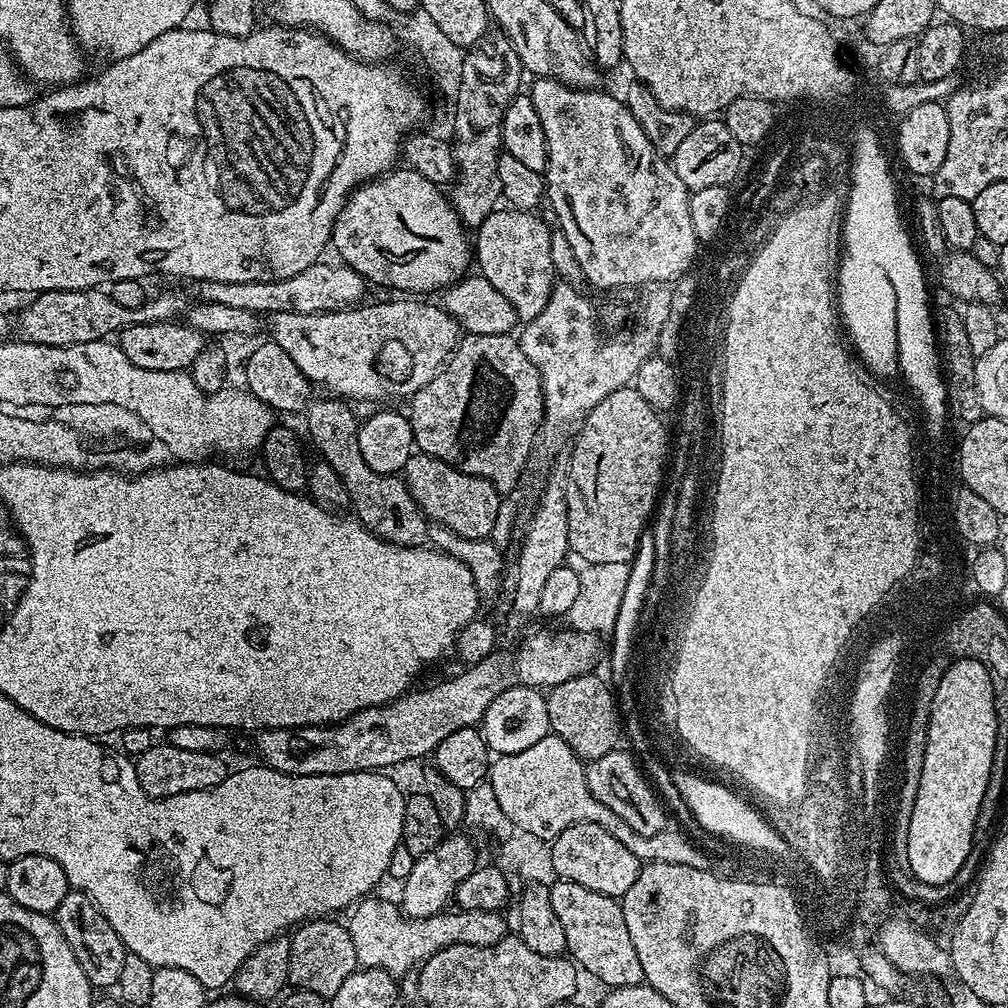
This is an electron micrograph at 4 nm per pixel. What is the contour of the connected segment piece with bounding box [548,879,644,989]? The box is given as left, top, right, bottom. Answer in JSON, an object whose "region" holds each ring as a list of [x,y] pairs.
{"region":[[[557,879],[548,890],[548,901],[554,906],[557,922],[566,930],[566,952],[577,965],[602,978],[609,989],[643,984],[642,962],[638,962],[638,950],[626,930],[626,918],[621,901],[615,896],[586,890],[569,880]]]}

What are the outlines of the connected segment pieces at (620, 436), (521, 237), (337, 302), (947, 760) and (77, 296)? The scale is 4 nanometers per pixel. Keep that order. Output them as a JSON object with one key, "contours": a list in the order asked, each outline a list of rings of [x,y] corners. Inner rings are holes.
{"contours":[[[[629,386],[602,398],[579,425],[576,445],[568,456],[570,488],[574,493],[568,497],[568,547],[582,554],[586,561],[626,563],[634,560],[639,539],[646,535],[662,496],[660,479],[664,476],[664,455],[670,452],[670,436],[668,438],[664,433],[664,424],[660,420],[663,420],[661,413],[652,408],[634,386]]],[[[497,210],[492,212],[486,219],[480,223],[480,227],[475,229],[474,232],[474,264],[477,268],[479,275],[486,278],[486,282],[490,282],[490,286],[494,286],[494,290],[498,290],[498,294],[504,295],[505,298],[509,299],[510,306],[514,306],[514,314],[516,315],[517,321],[527,322],[533,320],[542,312],[543,307],[546,306],[546,302],[550,298],[552,289],[556,287],[558,283],[558,277],[556,270],[554,268],[554,261],[551,257],[551,232],[552,228],[550,224],[547,224],[542,217],[538,215],[535,211],[517,211],[517,210],[506,210],[508,212],[503,212],[503,210]]],[[[317,262],[306,266],[302,274],[281,280],[259,280],[258,282],[218,282],[217,280],[191,281],[192,300],[202,304],[234,306],[238,310],[250,310],[261,314],[274,312],[327,312],[356,306],[365,299],[366,281],[354,269],[343,262],[324,264]]],[[[956,660],[946,670],[940,688],[934,694],[928,737],[926,738],[925,757],[928,759],[926,770],[922,770],[920,801],[914,804],[912,818],[912,855],[913,867],[932,880],[945,880],[952,871],[961,875],[964,863],[974,852],[976,823],[979,807],[990,782],[990,770],[996,749],[998,722],[994,710],[994,686],[987,686],[984,672],[979,664],[970,660]]],[[[100,288],[86,290],[58,290],[33,295],[32,300],[14,320],[14,332],[26,344],[42,346],[70,346],[85,344],[95,340],[108,340],[115,337],[121,328],[142,322],[166,322],[176,320],[185,311],[186,303],[176,292],[160,292],[153,295],[145,304],[137,308],[123,308],[110,298],[107,291]]]]}

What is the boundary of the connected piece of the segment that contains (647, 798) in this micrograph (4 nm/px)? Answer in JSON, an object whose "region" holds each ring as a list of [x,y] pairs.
{"region":[[[615,750],[591,761],[586,768],[586,782],[590,794],[594,794],[594,798],[598,798],[602,806],[614,810],[614,814],[618,814],[618,818],[622,818],[622,822],[626,822],[630,830],[649,836],[669,827],[670,812],[631,751]]]}

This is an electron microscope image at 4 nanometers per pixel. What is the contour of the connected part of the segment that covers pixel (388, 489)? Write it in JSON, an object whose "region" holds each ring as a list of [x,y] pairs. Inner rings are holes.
{"region":[[[340,398],[328,399],[332,400],[316,400],[309,406],[308,436],[320,451],[319,459],[332,466],[345,484],[355,519],[361,520],[380,540],[407,548],[423,545],[430,524],[424,511],[414,502],[407,484],[399,475],[378,474],[378,470],[366,466],[362,450],[358,450],[358,416],[352,413],[353,405]]]}

